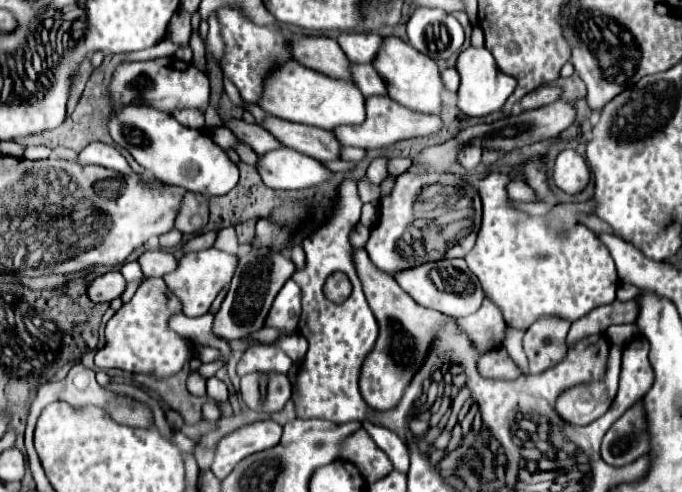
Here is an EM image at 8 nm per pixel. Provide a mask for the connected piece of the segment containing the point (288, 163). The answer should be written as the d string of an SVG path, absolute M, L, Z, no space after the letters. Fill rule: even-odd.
M289 147L275 149L259 157L257 171L263 177L263 183L271 189L315 187L329 181L333 175L321 161L315 161Z

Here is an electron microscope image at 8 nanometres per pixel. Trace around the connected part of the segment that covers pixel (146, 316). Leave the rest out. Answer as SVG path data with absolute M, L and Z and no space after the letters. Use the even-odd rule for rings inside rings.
M147 277L137 287L133 299L125 303L105 327L105 347L97 351L95 365L97 367L119 367L129 373L143 373L157 379L167 379L177 375L191 357L187 347L187 339L179 333L171 331L169 319L183 311L179 297L167 287L167 283L159 277Z

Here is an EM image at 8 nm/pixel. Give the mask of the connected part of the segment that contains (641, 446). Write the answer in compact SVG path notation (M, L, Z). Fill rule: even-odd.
M643 401L625 411L607 431L601 443L601 457L613 467L633 463L651 451L651 435Z

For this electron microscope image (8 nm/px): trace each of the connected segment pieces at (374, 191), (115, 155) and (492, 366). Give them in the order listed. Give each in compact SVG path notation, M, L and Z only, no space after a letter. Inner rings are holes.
M363 177L363 179L359 181L359 197L361 197L363 203L379 199L379 187L371 187L371 185L367 183L367 179Z
M91 143L79 153L79 163L81 165L101 165L107 169L113 169L123 175L137 175L125 161L125 157L111 145L105 143Z
M495 349L495 353L485 353L479 357L477 369L483 377L487 379L503 379L503 381L513 381L521 373L513 359L507 355L505 349Z

